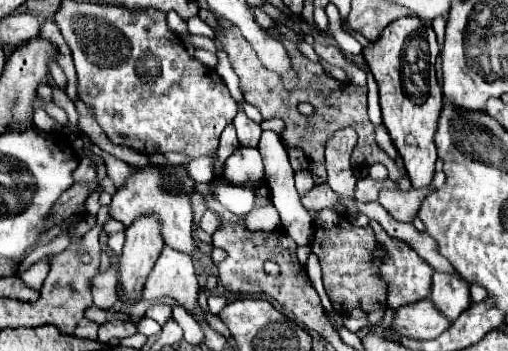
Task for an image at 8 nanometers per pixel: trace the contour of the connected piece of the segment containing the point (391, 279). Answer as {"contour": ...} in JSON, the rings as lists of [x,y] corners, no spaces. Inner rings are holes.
{"contour":[[[372,220],[370,226],[374,228],[376,240],[378,240],[378,248],[374,250],[372,258],[378,262],[378,276],[388,286],[388,306],[390,308],[400,308],[404,304],[428,298],[430,296],[430,286],[432,286],[432,274],[434,274],[430,264],[426,264],[404,240],[388,236],[378,222]]]}

